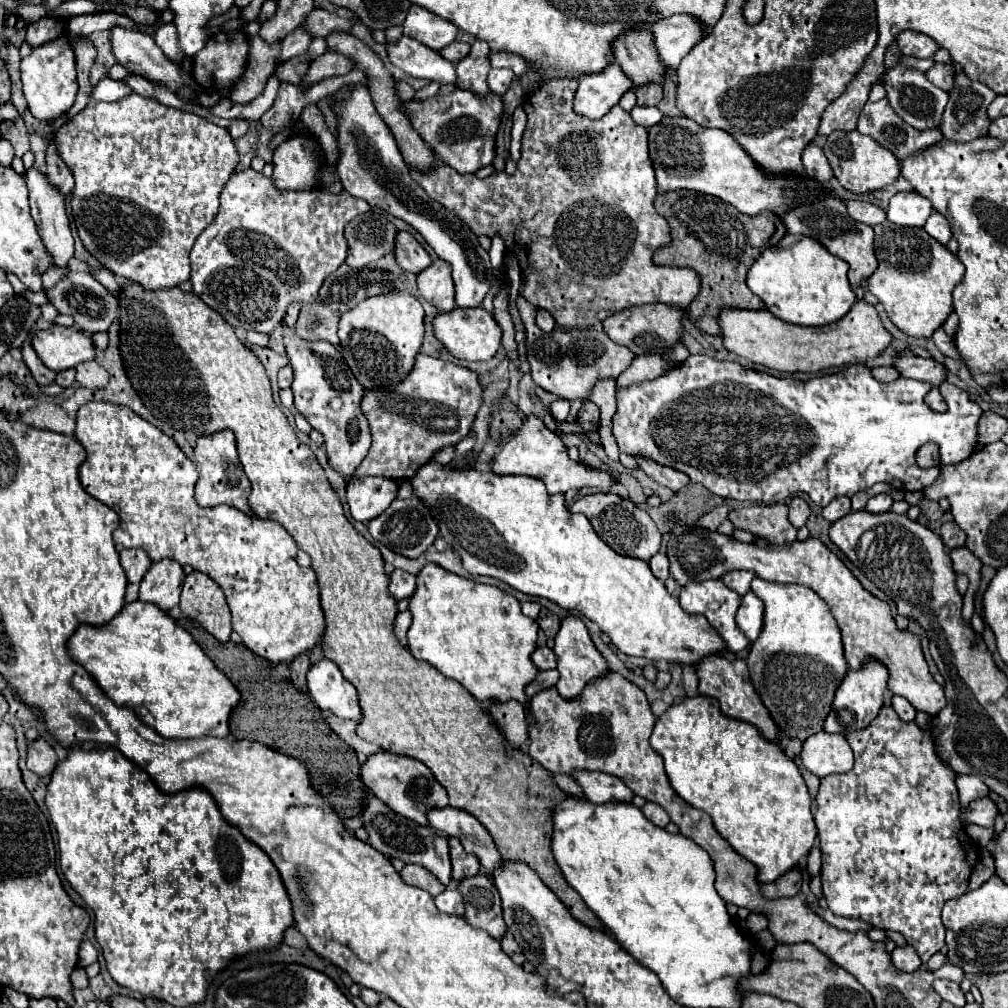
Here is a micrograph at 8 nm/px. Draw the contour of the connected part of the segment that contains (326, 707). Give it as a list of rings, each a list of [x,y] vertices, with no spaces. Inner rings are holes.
[[[322,659],[310,667],[306,687],[322,711],[330,711],[340,719],[358,721],[362,717],[354,685],[342,677],[338,665],[330,659]]]

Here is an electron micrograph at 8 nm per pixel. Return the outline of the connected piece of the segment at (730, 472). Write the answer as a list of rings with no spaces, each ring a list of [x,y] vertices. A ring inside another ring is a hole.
[[[690,355],[684,363],[666,369],[658,379],[616,389],[618,407],[612,417],[612,433],[620,453],[650,457],[654,463],[682,471],[692,483],[702,483],[722,499],[770,505],[806,493],[816,505],[824,507],[834,497],[852,497],[874,483],[888,483],[902,491],[926,489],[940,473],[940,467],[922,469],[914,459],[916,451],[928,441],[940,445],[942,465],[960,463],[972,455],[982,409],[968,399],[964,389],[944,381],[940,393],[948,403],[948,411],[934,413],[924,403],[924,395],[930,389],[932,383],[906,377],[880,383],[862,363],[832,375],[796,381],[744,369],[734,361]]]

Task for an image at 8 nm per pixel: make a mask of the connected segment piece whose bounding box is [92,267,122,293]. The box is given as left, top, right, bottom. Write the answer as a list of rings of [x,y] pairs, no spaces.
[[[102,267],[102,269],[94,271],[92,275],[94,275],[94,277],[96,277],[96,279],[106,287],[106,289],[110,289],[112,293],[120,293],[120,289],[122,289],[122,287],[120,287],[120,283],[116,281],[116,277],[114,277],[108,269],[104,269],[104,267]]]

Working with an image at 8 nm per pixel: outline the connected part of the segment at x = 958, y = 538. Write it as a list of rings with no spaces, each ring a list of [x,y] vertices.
[[[954,521],[944,523],[940,527],[940,537],[942,537],[942,541],[944,541],[944,545],[948,549],[958,549],[958,547],[962,547],[966,543],[966,533]]]

